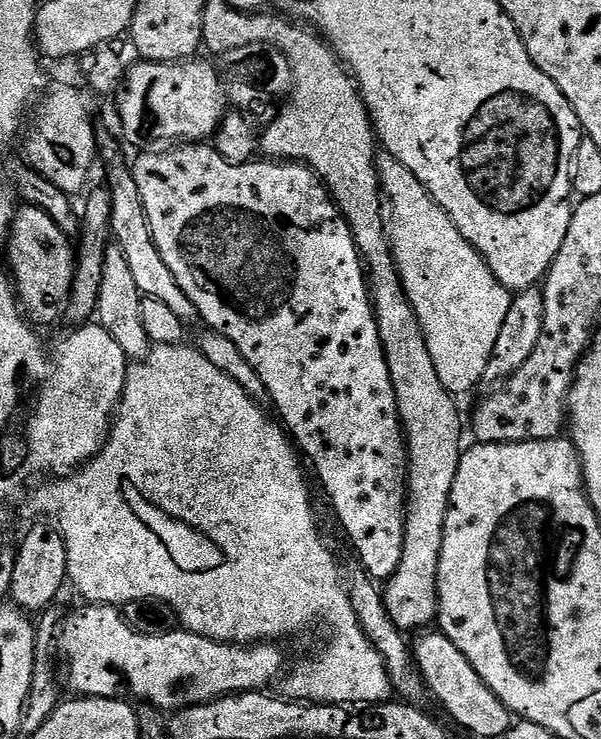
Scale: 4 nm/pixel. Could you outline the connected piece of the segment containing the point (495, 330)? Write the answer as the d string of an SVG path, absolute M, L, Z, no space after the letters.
M384 158L379 161L378 171L383 195L390 205L392 257L396 259L396 269L400 272L400 281L412 303L412 309L420 320L430 358L434 358L434 370L440 372L442 386L446 386L450 392L468 392L484 379L486 362L490 362L490 354L494 354L494 342L498 342L502 322L506 322L513 293L498 278L494 278L490 266L476 253L476 247L462 236L458 226L454 226L436 199L425 190L422 182L418 182L418 178L414 178L410 170L406 170L406 166L394 159Z

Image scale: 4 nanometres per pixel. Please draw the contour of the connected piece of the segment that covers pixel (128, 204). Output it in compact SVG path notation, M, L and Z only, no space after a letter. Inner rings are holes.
M102 126L96 128L99 159L101 161L104 159L109 164L106 187L110 190L112 198L112 240L120 247L122 254L126 254L126 262L130 265L134 283L138 285L141 296L170 306L170 310L174 310L174 314L178 314L180 320L195 321L198 316L195 304L185 290L182 290L178 280L163 261L162 254L159 253L157 237L152 233L151 224L147 220L146 206L143 205L142 195L138 194L138 182L132 177L131 167L127 163L124 165L124 156L120 153L121 141L117 133L113 132Z

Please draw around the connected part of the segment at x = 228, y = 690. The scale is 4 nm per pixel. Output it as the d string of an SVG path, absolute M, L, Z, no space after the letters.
M89 603L88 608L80 608L77 612L72 612L63 617L62 623L58 628L58 652L64 655L64 660L68 663L68 680L66 676L66 684L73 688L77 697L81 696L101 696L102 698L110 698L111 700L128 700L131 698L136 702L147 702L154 707L159 708L165 714L175 713L182 708L189 708L195 704L208 704L212 700L217 700L219 696L230 696L238 692L258 692L267 689L268 683L279 677L285 671L284 656L276 649L277 645L272 642L257 642L250 645L242 644L224 644L220 640L211 640L205 636L199 636L187 630L177 630L175 632L167 632L166 634L158 634L157 636L144 636L141 632L136 632L128 625L124 618L124 613L119 607L111 604Z

